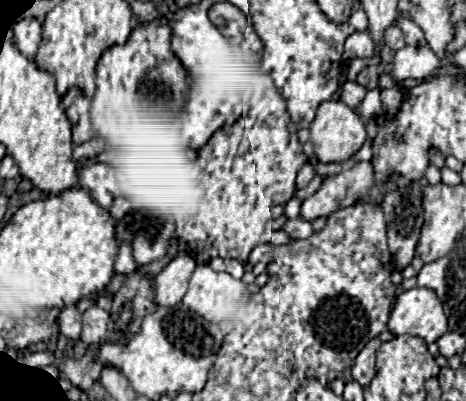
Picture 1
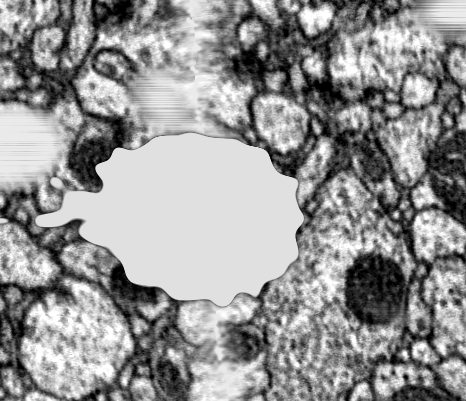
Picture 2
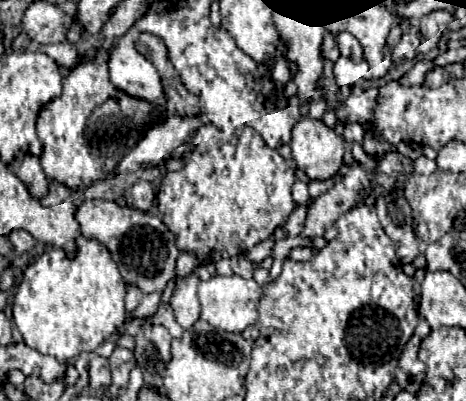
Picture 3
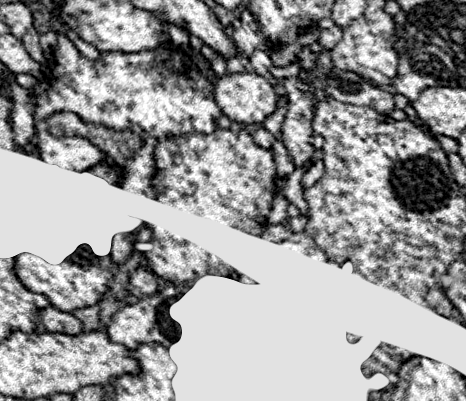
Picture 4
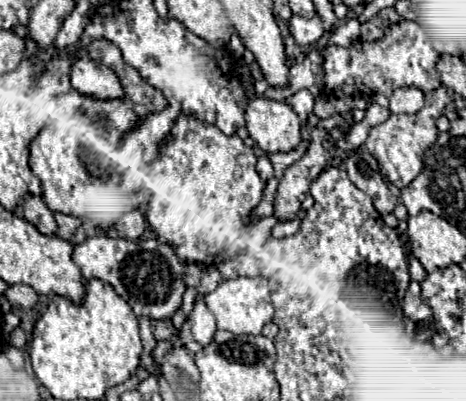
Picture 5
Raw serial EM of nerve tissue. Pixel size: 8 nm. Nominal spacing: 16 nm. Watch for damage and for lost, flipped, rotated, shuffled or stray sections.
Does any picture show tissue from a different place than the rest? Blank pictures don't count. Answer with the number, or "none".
none

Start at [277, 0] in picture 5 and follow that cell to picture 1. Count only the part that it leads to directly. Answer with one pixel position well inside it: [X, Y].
[392, 37]

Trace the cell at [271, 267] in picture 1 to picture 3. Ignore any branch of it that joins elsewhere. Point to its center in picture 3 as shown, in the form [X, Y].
[303, 255]

